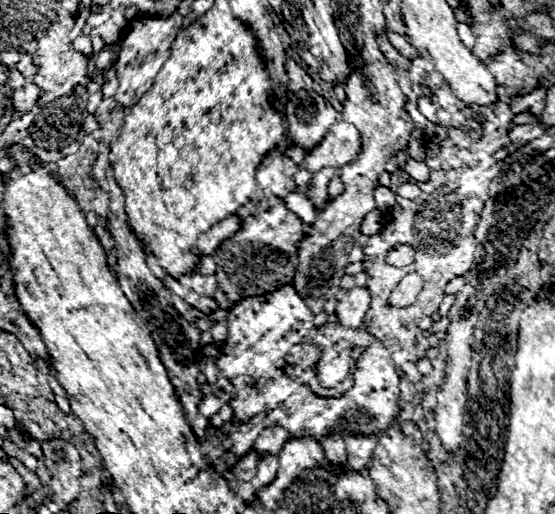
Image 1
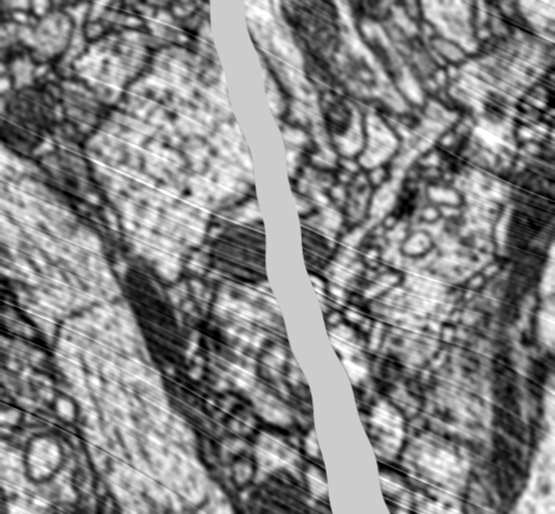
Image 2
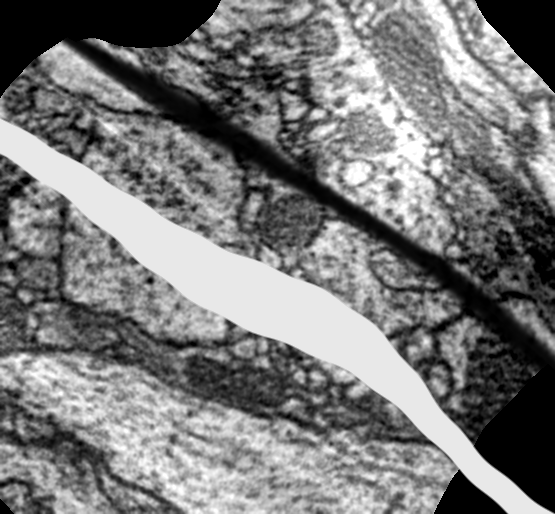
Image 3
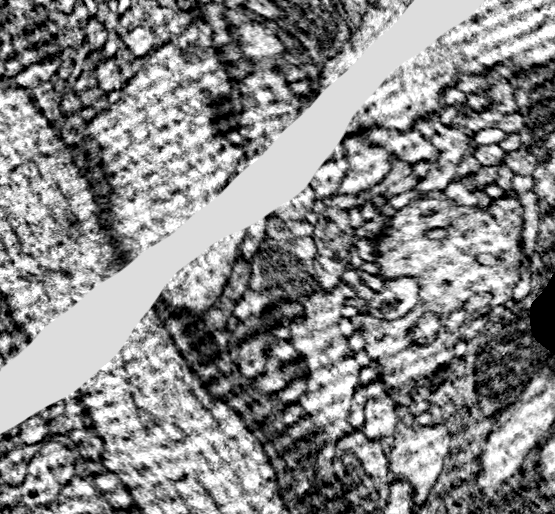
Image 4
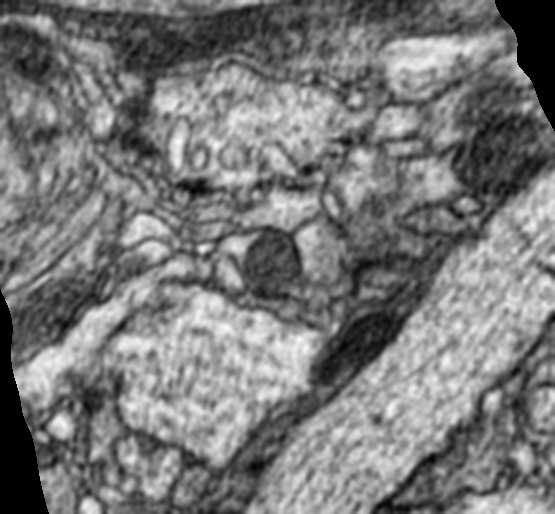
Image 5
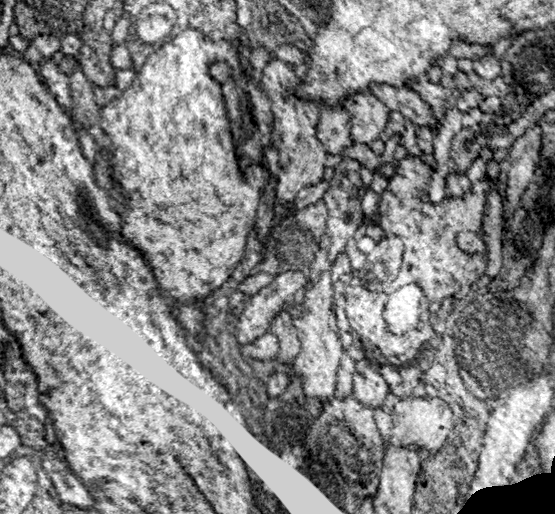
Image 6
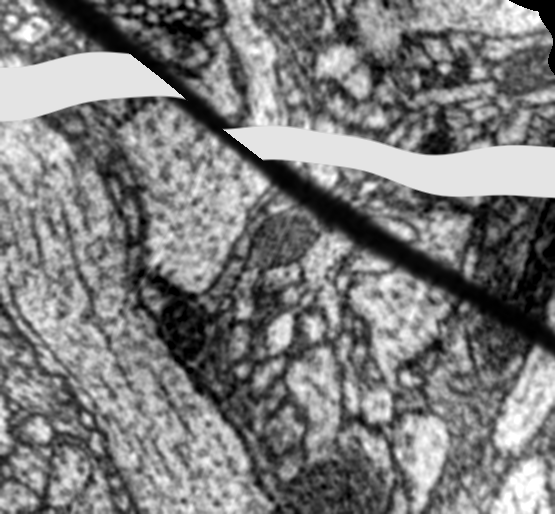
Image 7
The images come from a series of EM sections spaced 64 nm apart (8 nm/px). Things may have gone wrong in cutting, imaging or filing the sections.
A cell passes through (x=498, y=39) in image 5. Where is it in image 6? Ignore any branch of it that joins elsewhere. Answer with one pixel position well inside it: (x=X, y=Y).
(x=424, y=422)

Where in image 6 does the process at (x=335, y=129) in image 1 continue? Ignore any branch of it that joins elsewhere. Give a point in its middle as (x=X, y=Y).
(x=367, y=114)

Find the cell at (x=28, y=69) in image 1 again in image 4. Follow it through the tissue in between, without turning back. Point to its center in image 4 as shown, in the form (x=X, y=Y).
(x=37, y=41)

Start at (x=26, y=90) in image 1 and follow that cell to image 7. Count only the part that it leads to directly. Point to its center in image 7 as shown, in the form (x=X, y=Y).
(x=33, y=31)

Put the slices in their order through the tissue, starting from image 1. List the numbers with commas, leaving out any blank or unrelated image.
1, 3, 2, 5, 7, 4, 6

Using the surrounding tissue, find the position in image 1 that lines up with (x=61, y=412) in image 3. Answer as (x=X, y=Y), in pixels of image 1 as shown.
(x=15, y=220)

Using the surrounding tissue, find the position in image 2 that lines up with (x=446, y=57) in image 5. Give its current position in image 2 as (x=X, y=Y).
(x=438, y=489)

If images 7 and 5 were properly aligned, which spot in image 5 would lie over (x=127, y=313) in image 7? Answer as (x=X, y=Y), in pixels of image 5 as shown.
(x=362, y=388)

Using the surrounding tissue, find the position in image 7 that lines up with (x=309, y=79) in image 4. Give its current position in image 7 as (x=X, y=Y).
(x=297, y=82)

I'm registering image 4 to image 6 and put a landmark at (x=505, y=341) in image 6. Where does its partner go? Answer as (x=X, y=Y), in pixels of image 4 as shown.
(x=525, y=356)

